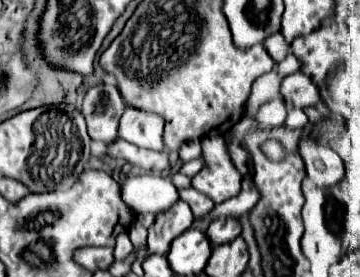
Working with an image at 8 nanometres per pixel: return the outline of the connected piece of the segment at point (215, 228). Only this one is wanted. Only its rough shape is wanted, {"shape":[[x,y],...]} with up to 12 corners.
{"shape":[[233,216],[209,224],[207,236],[213,246],[227,244],[241,234],[241,224]]}

